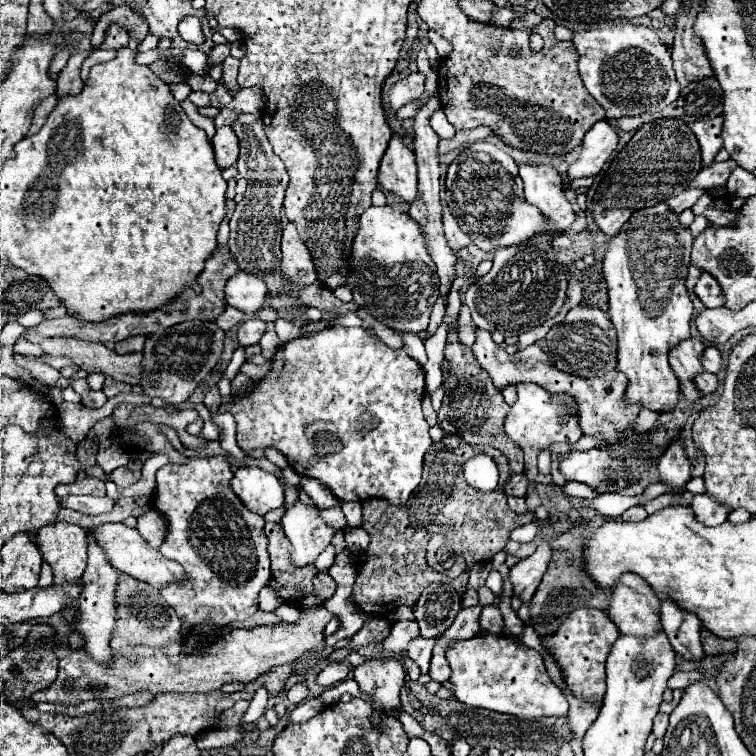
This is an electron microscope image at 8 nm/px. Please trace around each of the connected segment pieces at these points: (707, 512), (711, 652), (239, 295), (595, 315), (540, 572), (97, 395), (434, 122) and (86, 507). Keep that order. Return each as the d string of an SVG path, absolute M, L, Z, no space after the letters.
M694 494L692 508L696 512L696 518L700 522L704 522L706 526L718 526L718 524L722 524L728 518L728 514L732 512L726 506L720 506L716 502L716 498L710 498L710 494Z
M706 628L702 630L702 646L708 656L720 656L720 654L734 654L736 652L736 640L724 640L708 632Z
M238 272L226 282L224 292L226 292L226 302L230 306L234 306L246 314L252 314L264 306L268 288L260 278Z
M588 304L574 306L560 324L554 324L546 334L546 344L554 366L566 374L580 378L598 376L598 372L608 372L616 366L616 330L610 318L598 308Z
M542 542L532 556L528 556L526 560L520 560L516 566L510 568L510 584L516 598L520 598L522 602L528 602L534 596L548 568L550 556L552 556L552 550L548 542Z
M74 380L74 382L70 382L70 386L80 394L82 404L88 406L88 408L102 408L102 406L106 404L106 400L108 400L102 392L90 390L90 388L86 386L86 380Z
M442 108L436 110L436 112L432 114L430 126L434 128L434 132L440 136L440 139L450 139L456 133L456 129L448 122Z
M68 496L62 500L64 508L72 508L78 510L82 514L104 514L110 512L114 508L114 500L104 496L104 498L96 498L96 496Z

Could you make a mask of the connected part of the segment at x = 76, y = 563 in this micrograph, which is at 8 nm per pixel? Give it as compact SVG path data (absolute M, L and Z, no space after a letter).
M58 522L38 532L42 558L52 566L55 584L79 581L86 568L86 530L76 524Z

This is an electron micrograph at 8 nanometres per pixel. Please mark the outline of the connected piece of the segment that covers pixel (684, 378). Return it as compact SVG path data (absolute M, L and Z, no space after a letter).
M692 338L686 342L680 342L676 348L670 350L670 366L672 366L672 372L676 374L676 378L680 382L680 392L692 404L702 398L696 384L692 384L692 378L696 374L704 372L702 364L700 364L702 350L706 350L706 344L692 340Z

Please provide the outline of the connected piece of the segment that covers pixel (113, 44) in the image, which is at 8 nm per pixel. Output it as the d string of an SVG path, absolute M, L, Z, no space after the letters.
M112 24L106 32L106 42L100 46L102 50L118 50L120 46L128 46L128 34L116 24Z

